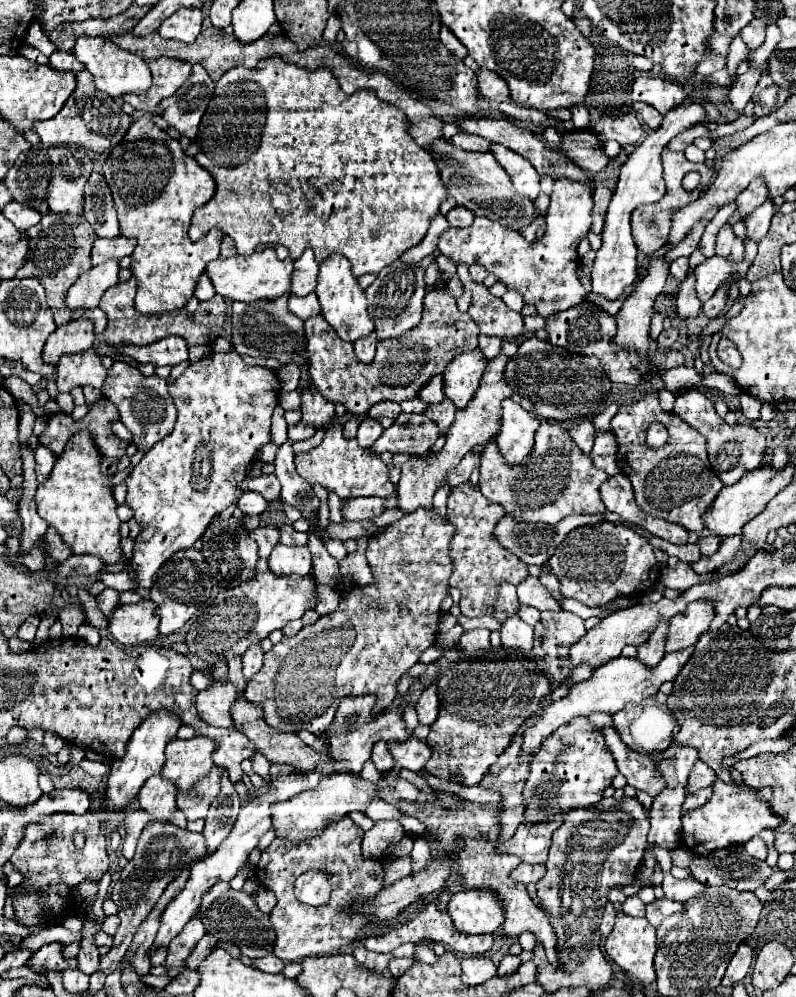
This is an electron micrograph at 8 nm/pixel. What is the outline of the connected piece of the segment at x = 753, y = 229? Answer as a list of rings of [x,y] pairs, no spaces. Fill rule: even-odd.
[[[770,198],[762,206],[758,206],[758,210],[754,210],[754,214],[750,214],[750,218],[746,218],[746,240],[760,242],[768,234],[770,218],[774,216],[774,212],[776,212],[776,208]]]

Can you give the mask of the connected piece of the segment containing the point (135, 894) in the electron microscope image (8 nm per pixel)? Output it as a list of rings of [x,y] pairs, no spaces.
[[[150,822],[142,830],[134,858],[122,868],[120,878],[114,882],[112,892],[110,892],[110,898],[118,906],[118,916],[120,916],[122,924],[120,924],[118,932],[114,934],[114,944],[110,948],[110,952],[101,957],[98,970],[101,975],[108,975],[120,966],[122,958],[126,956],[128,946],[132,944],[132,938],[138,930],[138,924],[152,910],[156,900],[162,896],[164,888],[180,874],[180,870],[186,870],[184,868],[186,864],[206,856],[206,852],[208,852],[208,848],[206,848],[206,842],[204,842],[204,834],[180,830],[178,826],[164,824],[164,822]]]

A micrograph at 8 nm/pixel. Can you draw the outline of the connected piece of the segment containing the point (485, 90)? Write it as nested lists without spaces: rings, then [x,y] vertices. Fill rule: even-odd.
[[[486,68],[478,70],[478,92],[484,100],[488,102],[504,102],[506,98],[510,98],[510,90],[506,88],[506,82],[502,82],[502,78]]]

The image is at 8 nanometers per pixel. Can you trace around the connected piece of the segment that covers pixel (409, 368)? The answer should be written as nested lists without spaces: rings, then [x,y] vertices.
[[[434,290],[426,294],[422,320],[418,322],[418,326],[398,338],[382,340],[370,364],[358,362],[358,358],[354,358],[352,344],[342,342],[322,316],[308,318],[304,330],[308,340],[306,356],[310,362],[310,378],[316,384],[316,390],[328,402],[344,404],[344,408],[356,416],[364,416],[374,404],[382,400],[402,402],[414,398],[418,390],[428,382],[428,378],[444,372],[446,364],[454,356],[476,348],[476,338],[480,334],[470,314],[458,312],[456,300],[448,296],[446,290]]]

